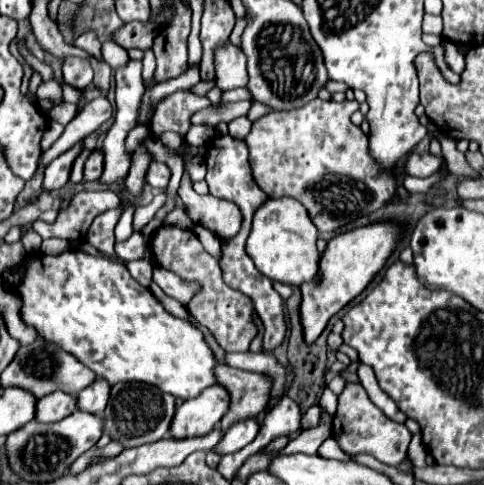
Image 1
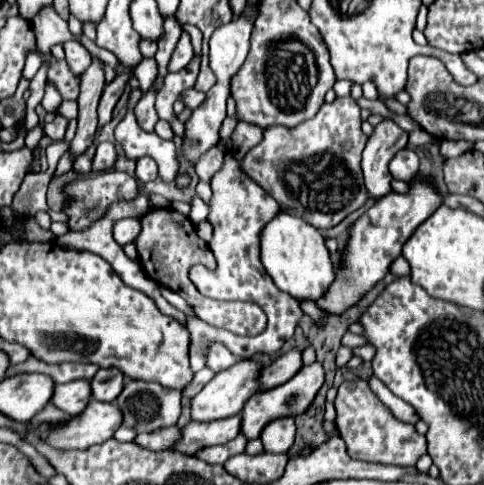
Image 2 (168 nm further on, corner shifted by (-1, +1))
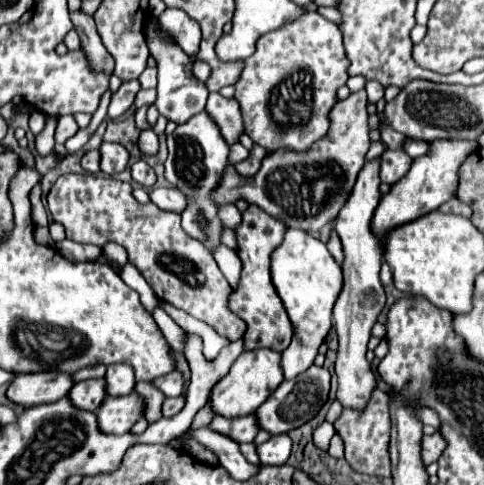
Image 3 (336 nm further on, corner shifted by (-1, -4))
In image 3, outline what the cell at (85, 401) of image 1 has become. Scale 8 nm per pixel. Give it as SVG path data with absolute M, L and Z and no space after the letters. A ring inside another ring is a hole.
M109 365L105 381L107 381L107 395L111 397L129 395L135 387L133 369L129 365Z

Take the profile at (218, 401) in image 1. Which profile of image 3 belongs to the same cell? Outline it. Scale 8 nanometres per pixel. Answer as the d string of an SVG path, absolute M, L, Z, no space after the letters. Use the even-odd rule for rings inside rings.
M257 349L251 353L241 353L237 361L233 363L231 371L215 383L211 391L211 409L215 415L221 417L245 417L249 413L255 413L255 409L277 389L277 385L283 381L281 371L281 355L271 349Z

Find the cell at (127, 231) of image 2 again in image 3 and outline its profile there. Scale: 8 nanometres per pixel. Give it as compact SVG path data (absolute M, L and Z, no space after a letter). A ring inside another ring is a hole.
M113 241L109 245L103 247L103 257L99 259L101 263L107 263L107 261L115 261L119 263L121 267L127 263L127 257L125 257L125 249L121 249L121 245L113 245Z

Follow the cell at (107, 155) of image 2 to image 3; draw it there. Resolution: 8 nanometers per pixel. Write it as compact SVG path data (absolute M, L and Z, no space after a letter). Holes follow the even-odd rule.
M101 143L101 171L105 175L115 175L121 173L127 167L129 153L123 145L119 143Z

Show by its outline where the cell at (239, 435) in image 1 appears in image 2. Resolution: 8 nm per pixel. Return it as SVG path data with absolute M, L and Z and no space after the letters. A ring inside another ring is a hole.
M313 362L311 366L303 366L301 372L297 372L289 382L281 384L281 386L275 386L271 390L263 390L263 392L257 392L255 396L251 396L241 412L243 416L243 434L253 440L253 438L259 438L261 430L271 422L271 420L277 420L277 418L285 418L285 416L299 416L303 414L311 402L315 400L319 388L323 386L325 382L325 370L319 362Z

